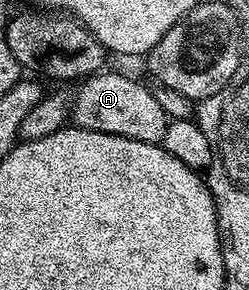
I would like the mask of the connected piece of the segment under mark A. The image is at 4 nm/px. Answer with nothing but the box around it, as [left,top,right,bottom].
[71,71,170,145]

